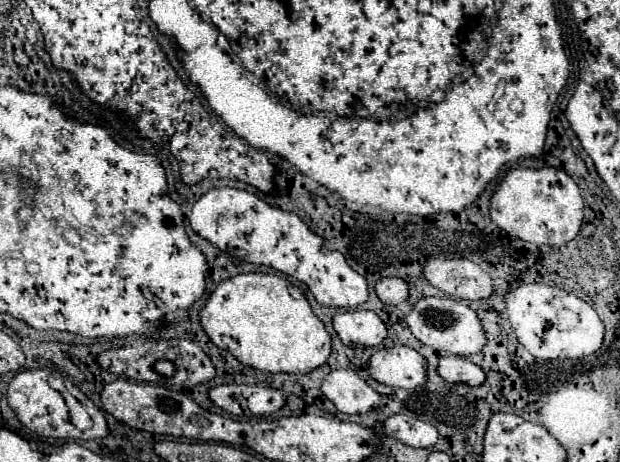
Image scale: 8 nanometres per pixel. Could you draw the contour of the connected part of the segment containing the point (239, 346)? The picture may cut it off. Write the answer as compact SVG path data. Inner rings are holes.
M241 273L223 281L201 309L201 325L219 349L229 351L243 365L269 373L311 373L331 355L331 335L327 333L323 321L313 313L303 291L284 276L273 273Z

